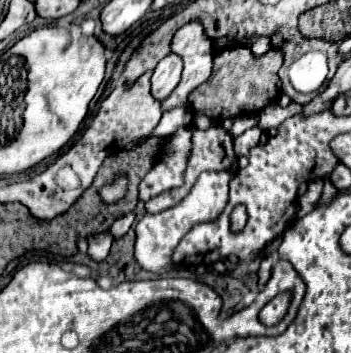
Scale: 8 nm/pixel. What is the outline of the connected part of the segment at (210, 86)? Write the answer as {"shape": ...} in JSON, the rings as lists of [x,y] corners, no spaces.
{"shape":[[[225,47],[215,55],[213,73],[205,83],[193,91],[193,109],[201,109],[207,117],[241,117],[263,111],[267,105],[277,101],[279,79],[277,71],[281,67],[281,49],[271,49],[261,57],[255,57],[245,47]]]}

